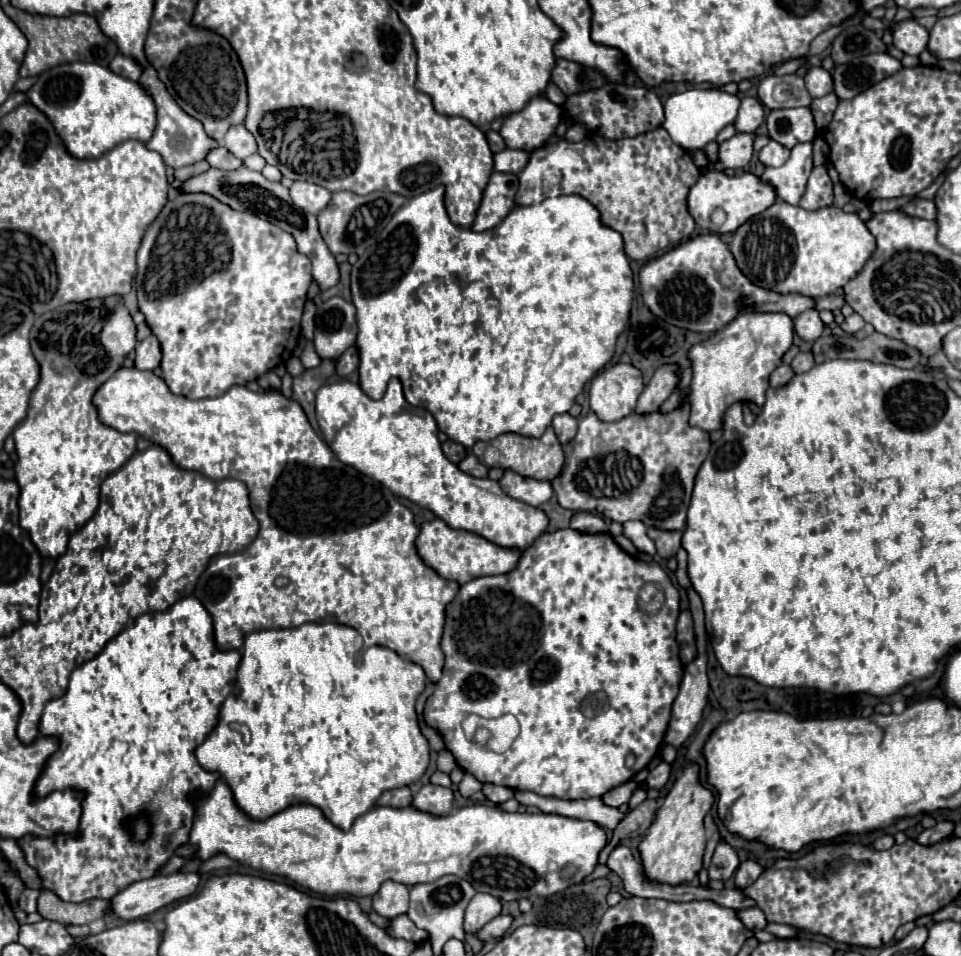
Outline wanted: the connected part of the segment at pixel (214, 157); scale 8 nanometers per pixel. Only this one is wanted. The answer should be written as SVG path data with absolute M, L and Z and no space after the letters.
M217 146L215 150L211 150L211 154L207 154L207 162L215 168L223 168L223 170L233 170L237 166L241 166L243 162L239 158L235 158L227 148Z

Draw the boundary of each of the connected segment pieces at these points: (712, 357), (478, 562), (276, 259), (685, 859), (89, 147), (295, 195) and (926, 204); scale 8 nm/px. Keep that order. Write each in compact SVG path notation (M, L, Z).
M743 310L733 322L709 340L693 346L689 358L693 364L693 380L689 386L693 426L713 432L721 428L723 412L737 400L755 404L765 402L769 374L781 364L781 356L793 344L793 320L787 314L765 314Z
M435 518L431 522L423 522L419 526L419 536L415 540L417 552L421 560L433 568L441 578L453 580L459 584L465 584L479 576L489 574L507 574L517 566L517 560L521 556L519 550L505 550L489 540L485 540L479 534L467 532L467 530L453 530L449 528L441 518Z
M179 194L175 200L167 202L161 214L155 218L155 222L147 228L141 248L137 252L137 274L135 274L135 288L137 288L137 300L139 300L139 310L145 316L147 326L151 332L159 338L161 350L163 350L163 360L161 360L161 372L163 380L169 386L173 394L191 398L191 400L201 400L201 398L215 398L227 392L231 386L241 384L245 386L251 380L257 380L271 368L287 362L293 356L293 350L299 344L301 338L301 316L303 316L303 306L307 302L307 288L311 284L311 264L305 254L301 254L295 246L295 240L289 232L279 230L279 226L257 218L247 212L237 212L231 210L227 204L221 204L219 200L211 198L209 194Z
M689 766L683 776L675 782L671 792L667 794L663 806L657 810L653 824L639 844L643 874L649 882L679 886L685 882L693 882L701 870L703 850L705 850L705 830L703 818L713 804L713 794L703 788L697 780L697 766Z
M67 62L41 72L37 82L27 90L27 102L31 102L49 118L63 146L75 158L97 158L125 140L147 142L155 130L155 104L143 92L143 88L137 82L121 78L109 68L93 62Z
M297 180L297 182L291 184L289 192L291 192L293 202L299 208L311 212L311 214L319 214L331 200L329 190L325 190L325 188L317 186L317 184L311 184L311 182L299 182Z
M911 200L901 210L907 212L909 216L915 216L915 218L925 218L925 220L937 218L937 206L933 200Z

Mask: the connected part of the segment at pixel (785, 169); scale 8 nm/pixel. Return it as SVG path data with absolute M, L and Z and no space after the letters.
M813 142L799 144L791 150L789 160L779 168L765 168L761 180L771 184L775 196L789 204L797 204L813 170Z

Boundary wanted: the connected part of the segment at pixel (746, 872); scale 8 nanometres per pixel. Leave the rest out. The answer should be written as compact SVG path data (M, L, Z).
M741 862L741 866L735 872L735 884L737 888L747 888L751 882L755 882L755 878L759 878L759 874L763 872L763 868L757 862Z

